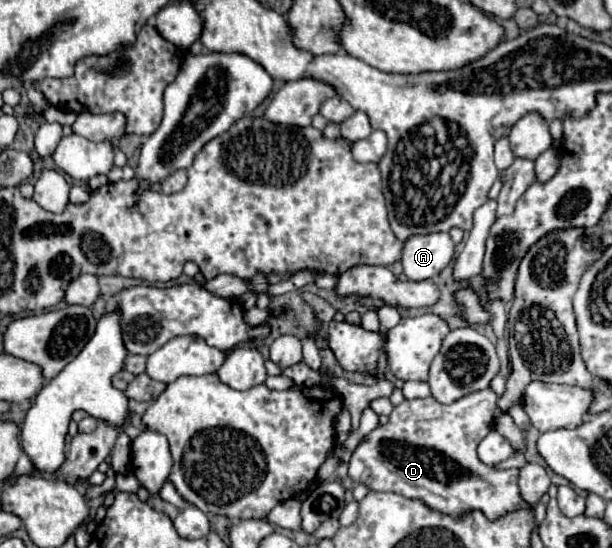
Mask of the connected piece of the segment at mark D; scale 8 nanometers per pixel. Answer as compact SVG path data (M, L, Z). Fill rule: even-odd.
M491 388L473 392L471 396L463 396L453 404L439 404L433 396L405 400L401 406L393 408L393 412L389 414L389 422L385 426L377 426L361 438L359 446L351 454L347 474L353 482L361 482L371 490L395 492L405 498L417 498L423 500L429 508L435 508L449 516L461 516L477 508L487 518L495 520L511 510L527 506L517 486L519 470L495 470L493 466L485 466L477 456L477 444L487 436L487 432L491 432L495 424L495 410L497 396Z

